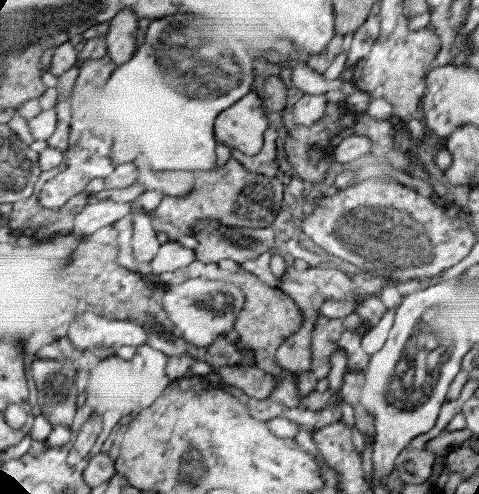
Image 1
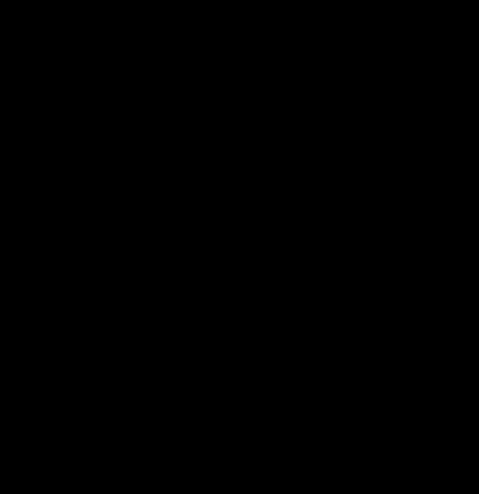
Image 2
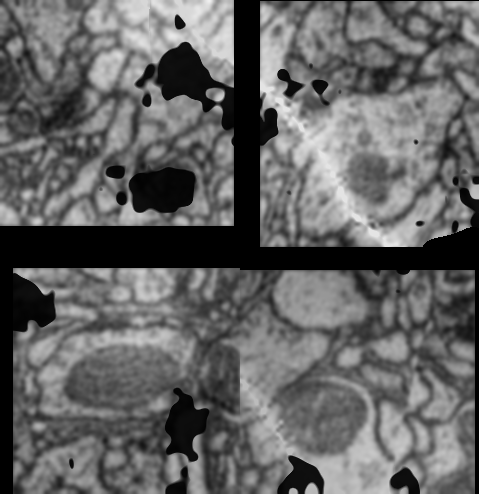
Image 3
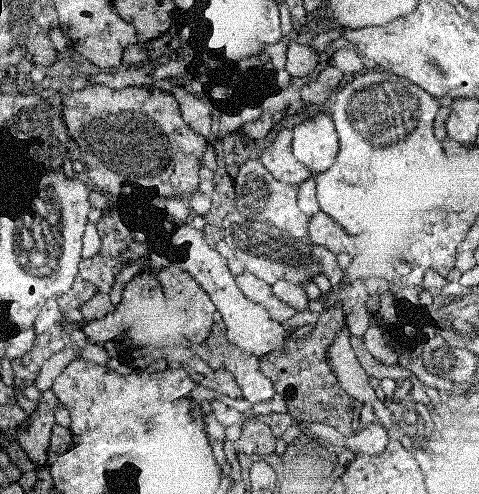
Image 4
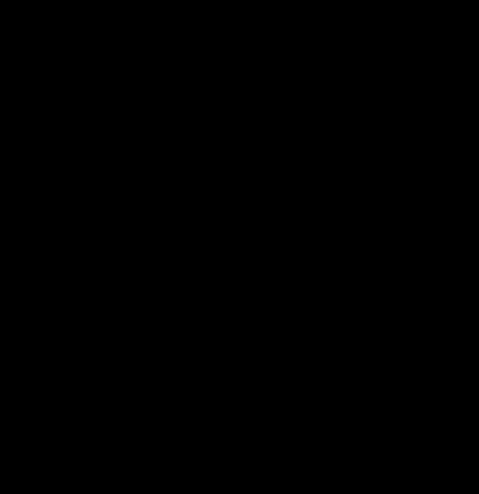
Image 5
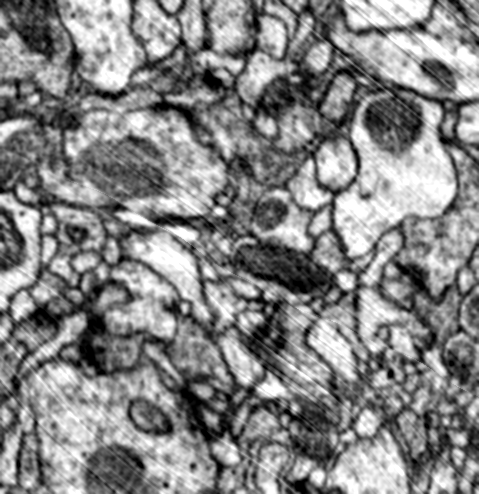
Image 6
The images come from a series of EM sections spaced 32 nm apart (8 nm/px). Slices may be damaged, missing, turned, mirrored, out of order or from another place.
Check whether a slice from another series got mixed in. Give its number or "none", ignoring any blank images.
none

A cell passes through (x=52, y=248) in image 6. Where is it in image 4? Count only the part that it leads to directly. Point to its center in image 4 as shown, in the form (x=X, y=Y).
(x=90, y=240)

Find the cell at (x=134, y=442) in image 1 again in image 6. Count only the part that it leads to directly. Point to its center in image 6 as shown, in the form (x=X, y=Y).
(x=89, y=451)

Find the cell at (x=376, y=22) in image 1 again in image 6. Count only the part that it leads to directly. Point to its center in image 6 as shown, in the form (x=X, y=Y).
(x=271, y=40)

